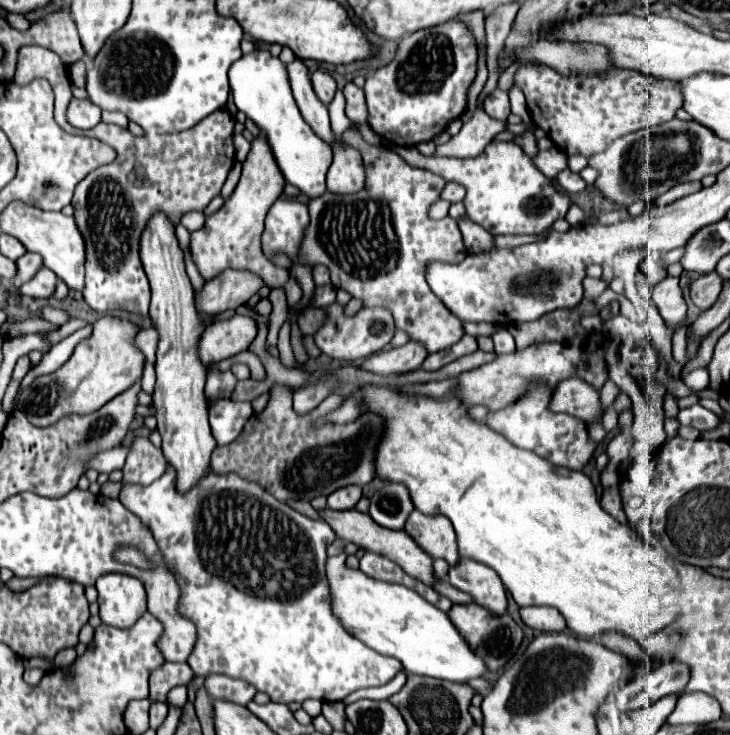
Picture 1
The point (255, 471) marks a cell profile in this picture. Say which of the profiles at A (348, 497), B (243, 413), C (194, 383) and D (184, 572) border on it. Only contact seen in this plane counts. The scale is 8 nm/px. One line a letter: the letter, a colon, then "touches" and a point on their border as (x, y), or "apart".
A: touches (344, 487)
B: touches (239, 434)
C: touches (210, 459)
D: touches (251, 482)

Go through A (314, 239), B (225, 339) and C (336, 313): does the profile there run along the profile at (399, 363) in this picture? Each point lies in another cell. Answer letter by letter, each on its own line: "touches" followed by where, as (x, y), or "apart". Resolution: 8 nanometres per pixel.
A: touches (420, 346)
B: apart
C: touches (372, 353)

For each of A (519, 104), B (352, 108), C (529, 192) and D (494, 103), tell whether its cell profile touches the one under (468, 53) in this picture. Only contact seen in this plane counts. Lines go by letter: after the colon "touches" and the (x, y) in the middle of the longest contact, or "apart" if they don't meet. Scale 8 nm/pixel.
A: apart
B: touches (365, 103)
C: touches (404, 146)
D: apart

